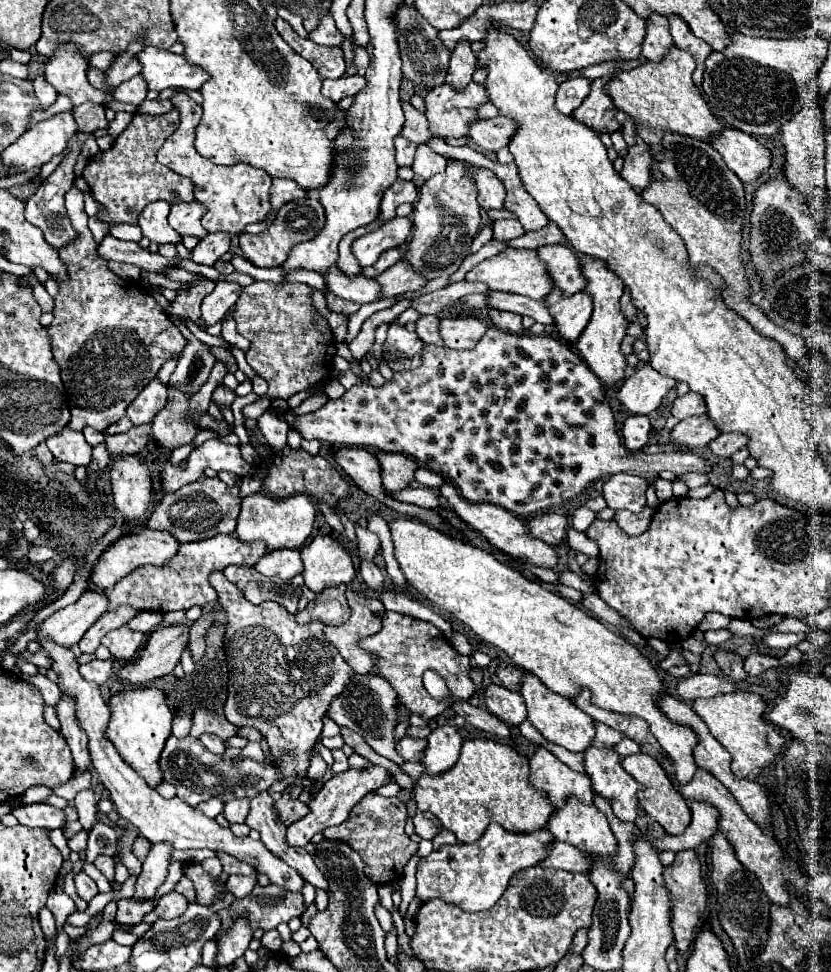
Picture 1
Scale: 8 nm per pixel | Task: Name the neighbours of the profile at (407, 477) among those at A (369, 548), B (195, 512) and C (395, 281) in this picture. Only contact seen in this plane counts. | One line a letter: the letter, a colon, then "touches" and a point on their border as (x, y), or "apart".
A: apart
B: apart
C: apart

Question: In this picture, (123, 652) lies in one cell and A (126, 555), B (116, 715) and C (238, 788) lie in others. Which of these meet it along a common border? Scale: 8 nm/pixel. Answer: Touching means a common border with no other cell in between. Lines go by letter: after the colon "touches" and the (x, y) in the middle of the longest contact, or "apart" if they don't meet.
A: apart
B: apart
C: apart

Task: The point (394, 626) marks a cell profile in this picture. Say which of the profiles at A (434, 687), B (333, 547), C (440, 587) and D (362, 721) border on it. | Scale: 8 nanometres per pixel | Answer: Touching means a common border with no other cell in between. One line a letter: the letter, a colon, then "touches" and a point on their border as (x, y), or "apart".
A: touches (441, 678)
B: apart
C: apart
D: touches (389, 684)

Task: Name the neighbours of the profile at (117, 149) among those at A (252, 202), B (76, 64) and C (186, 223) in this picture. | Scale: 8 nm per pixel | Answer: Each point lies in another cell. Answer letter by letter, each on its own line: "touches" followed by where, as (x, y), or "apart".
A: touches (167, 166)
B: apart
C: touches (183, 201)

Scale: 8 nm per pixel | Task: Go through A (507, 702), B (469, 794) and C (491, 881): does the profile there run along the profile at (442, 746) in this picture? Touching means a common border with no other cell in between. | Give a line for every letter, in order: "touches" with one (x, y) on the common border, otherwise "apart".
A: apart
B: touches (448, 768)
C: apart

